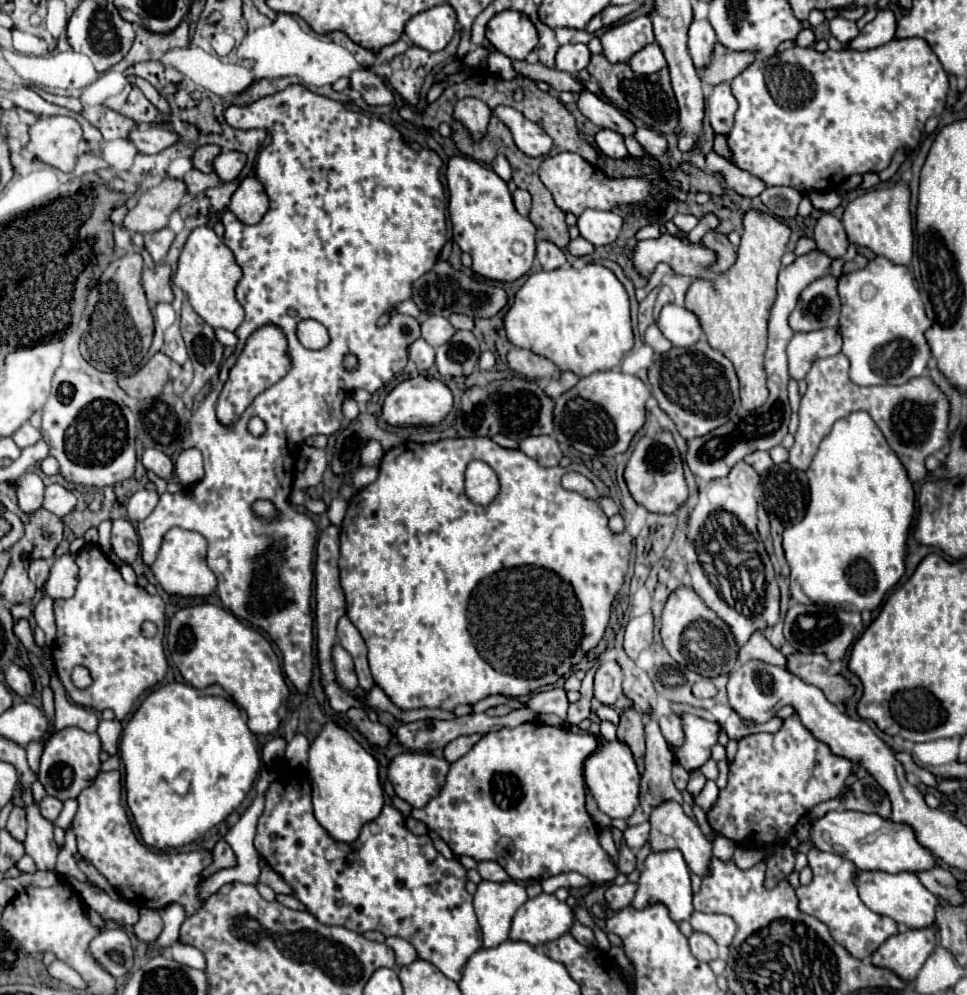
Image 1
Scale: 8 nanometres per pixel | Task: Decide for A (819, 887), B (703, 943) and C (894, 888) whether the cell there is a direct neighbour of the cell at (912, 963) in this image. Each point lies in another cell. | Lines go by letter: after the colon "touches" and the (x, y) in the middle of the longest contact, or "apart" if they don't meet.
A: touches (883, 943)
B: apart
C: touches (920, 927)

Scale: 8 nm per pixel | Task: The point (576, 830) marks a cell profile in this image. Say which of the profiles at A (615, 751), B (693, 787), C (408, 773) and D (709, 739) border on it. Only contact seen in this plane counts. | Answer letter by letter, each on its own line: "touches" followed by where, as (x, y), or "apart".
A: touches (584, 765)
B: apart
C: touches (438, 793)
D: apart

